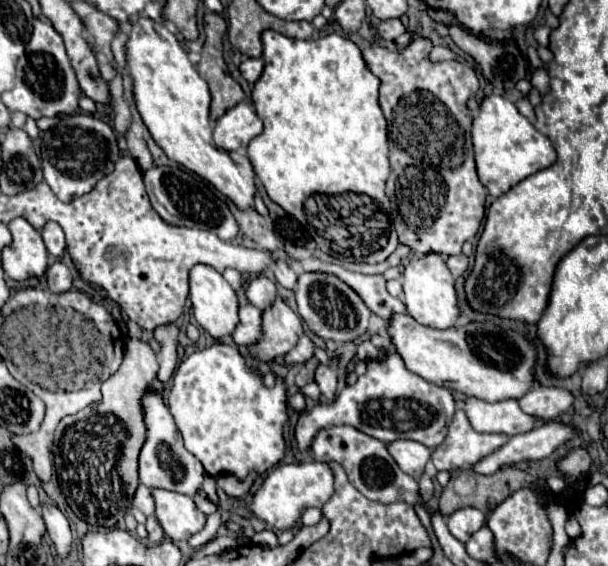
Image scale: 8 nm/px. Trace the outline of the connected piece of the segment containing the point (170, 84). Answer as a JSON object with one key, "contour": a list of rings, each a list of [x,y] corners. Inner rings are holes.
{"contour":[[[140,17],[132,23],[132,31],[124,47],[128,73],[134,81],[132,91],[136,109],[144,125],[148,127],[152,139],[164,149],[168,159],[184,165],[202,179],[210,181],[240,209],[252,207],[252,199],[256,193],[252,165],[246,155],[230,155],[228,151],[218,149],[214,145],[208,85],[198,75],[196,67],[190,63],[186,51],[176,41],[174,33],[154,19]]]}

